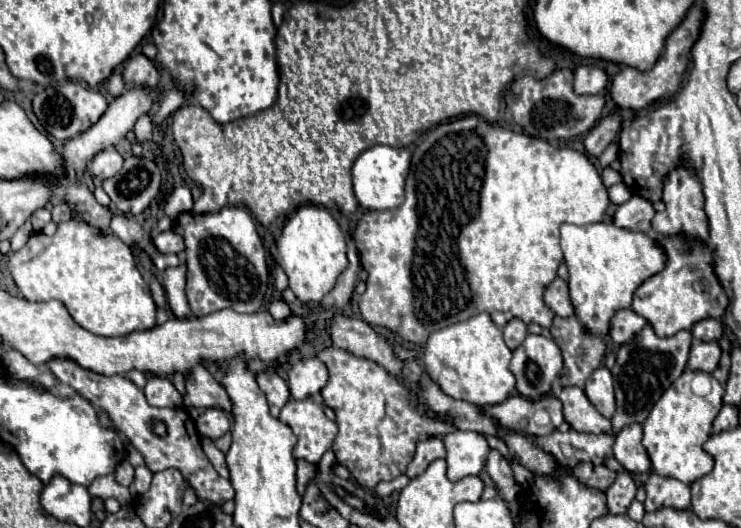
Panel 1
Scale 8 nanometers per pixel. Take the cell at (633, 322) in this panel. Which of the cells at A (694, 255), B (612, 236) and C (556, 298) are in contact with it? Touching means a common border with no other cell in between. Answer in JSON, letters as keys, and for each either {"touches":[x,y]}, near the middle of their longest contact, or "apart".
{"A":{"touches":[639,314]},"B":{"touches":[611,318]},"C":"apart"}

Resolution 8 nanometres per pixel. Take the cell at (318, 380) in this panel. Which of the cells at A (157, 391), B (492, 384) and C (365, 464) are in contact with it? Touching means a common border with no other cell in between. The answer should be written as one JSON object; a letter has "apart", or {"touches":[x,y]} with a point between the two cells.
{"A":"apart","B":"apart","C":{"touches":[327,371]}}

